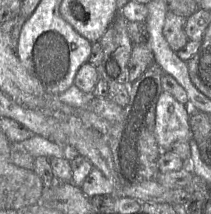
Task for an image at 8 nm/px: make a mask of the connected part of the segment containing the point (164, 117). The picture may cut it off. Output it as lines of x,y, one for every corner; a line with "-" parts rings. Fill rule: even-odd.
168,92
161,93
156,105
155,137
162,151
176,141
191,139
190,110
189,105
181,104

